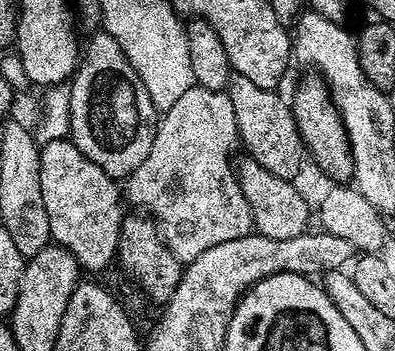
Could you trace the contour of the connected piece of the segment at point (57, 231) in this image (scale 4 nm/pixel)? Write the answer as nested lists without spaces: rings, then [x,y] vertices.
[[[64,138],[58,140],[51,140],[40,145],[41,161],[39,162],[39,179],[43,192],[43,203],[47,206],[47,216],[50,218],[50,234],[52,236],[52,243],[60,244],[61,247],[67,249],[71,256],[77,259],[84,269],[93,272],[101,272],[110,263],[111,265],[117,259],[117,243],[119,242],[119,234],[121,233],[121,222],[123,219],[123,211],[121,212],[121,200],[123,204],[123,192],[119,187],[118,181],[114,177],[108,176],[102,168],[95,166],[95,162],[91,162],[82,152],[73,145],[72,139]]]

